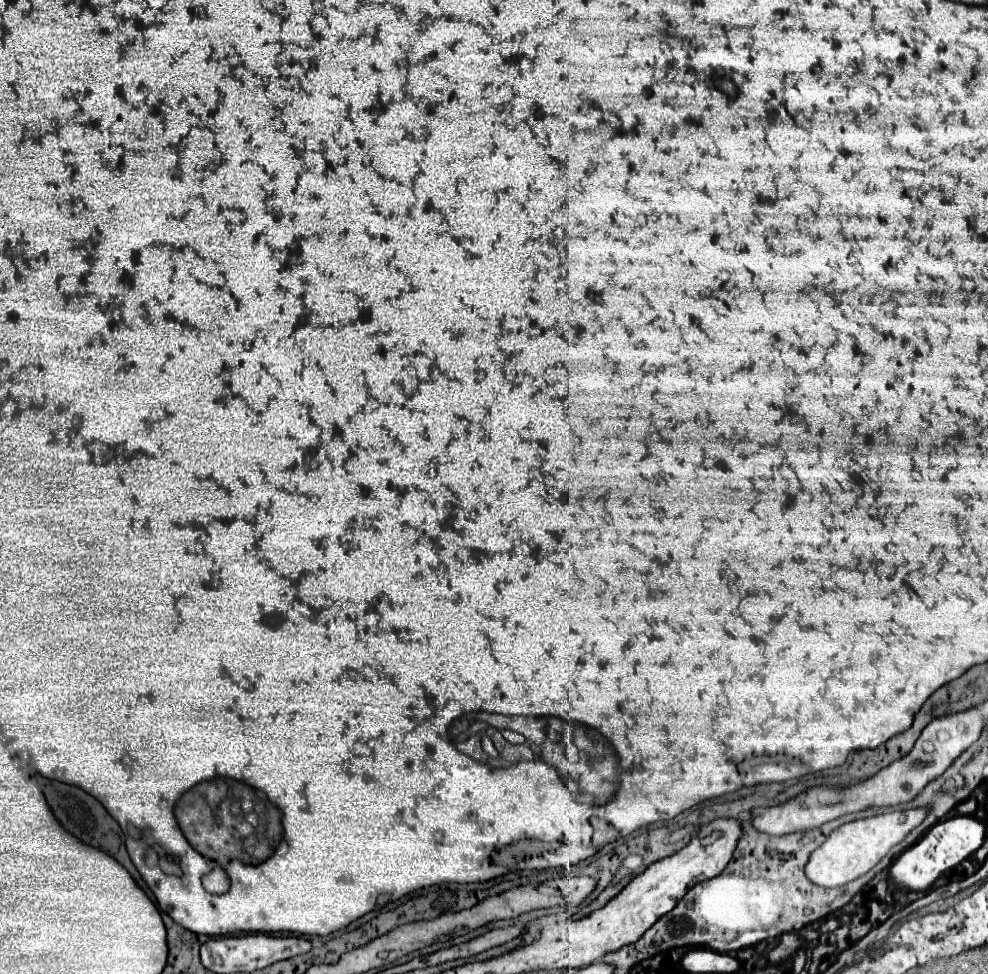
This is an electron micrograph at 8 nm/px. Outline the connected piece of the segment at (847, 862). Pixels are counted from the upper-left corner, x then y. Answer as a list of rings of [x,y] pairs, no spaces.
[[[914,808],[914,810],[904,810],[904,812],[888,812],[888,814],[878,814],[870,818],[862,818],[858,822],[848,822],[840,828],[836,828],[828,840],[816,848],[808,860],[806,874],[808,878],[826,888],[834,886],[844,886],[860,876],[864,876],[868,870],[872,870],[896,844],[900,844],[914,828],[924,822],[928,816],[930,808]]]

